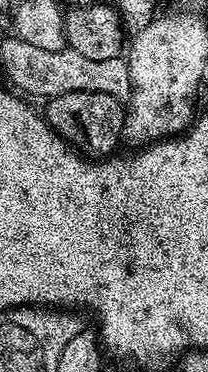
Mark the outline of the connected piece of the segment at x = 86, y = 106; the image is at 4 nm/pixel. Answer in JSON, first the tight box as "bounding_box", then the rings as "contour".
{"bounding_box":[43,92,126,156],"contour":[[[63,92],[63,96],[55,96],[44,103],[43,117],[49,123],[51,129],[70,146],[76,148],[86,156],[109,156],[120,142],[123,142],[125,132],[126,107],[122,99],[115,96],[107,96],[107,92]]]}

